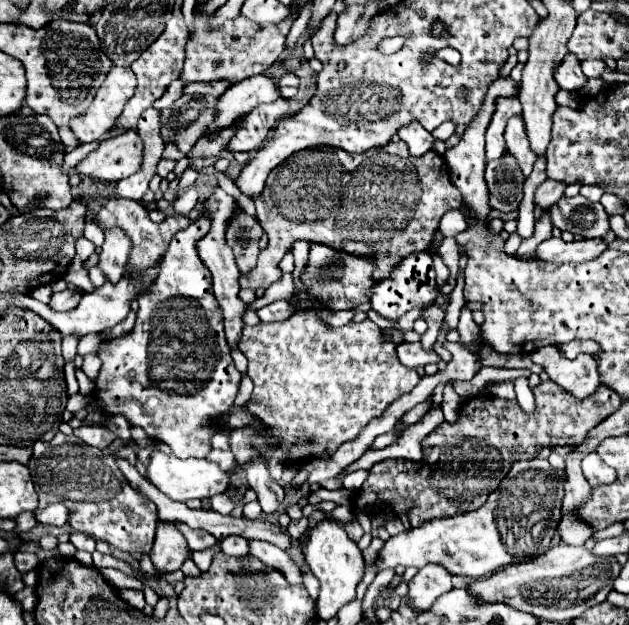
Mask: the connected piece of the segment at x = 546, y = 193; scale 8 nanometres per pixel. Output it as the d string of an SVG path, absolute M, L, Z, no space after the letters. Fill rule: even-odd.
M546 180L544 184L538 186L536 190L536 196L534 196L534 202L536 206L540 206L542 210L548 210L548 206L552 206L552 202L558 202L564 194L564 184L562 182L556 182L556 180Z

